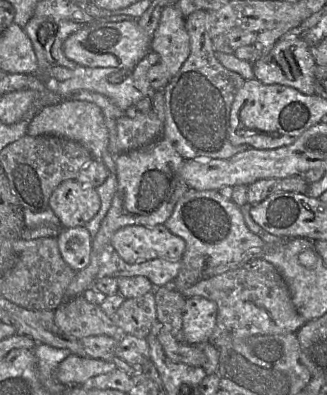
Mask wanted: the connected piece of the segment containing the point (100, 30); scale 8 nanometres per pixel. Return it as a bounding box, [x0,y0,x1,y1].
[64,20,151,70]

